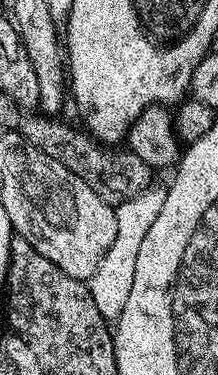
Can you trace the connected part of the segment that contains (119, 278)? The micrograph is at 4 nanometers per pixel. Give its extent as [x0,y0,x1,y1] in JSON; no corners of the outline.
[87,184,168,320]

